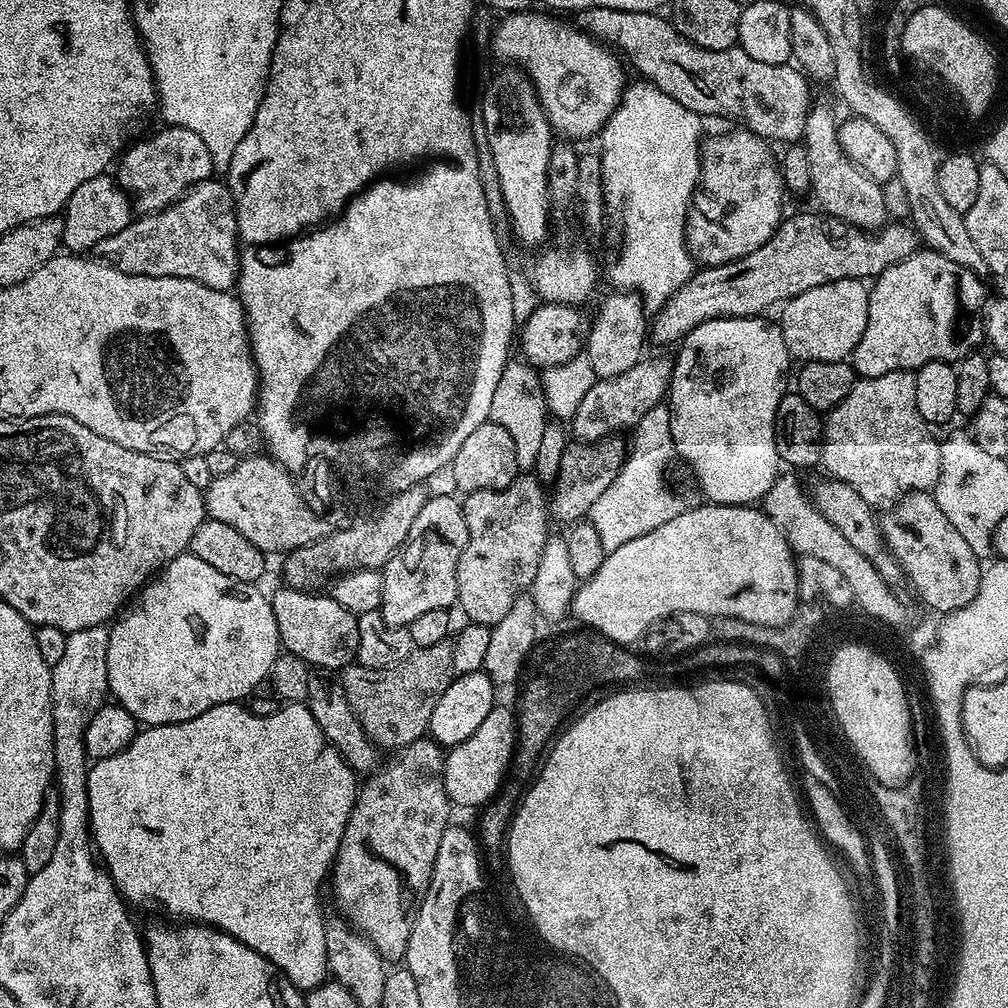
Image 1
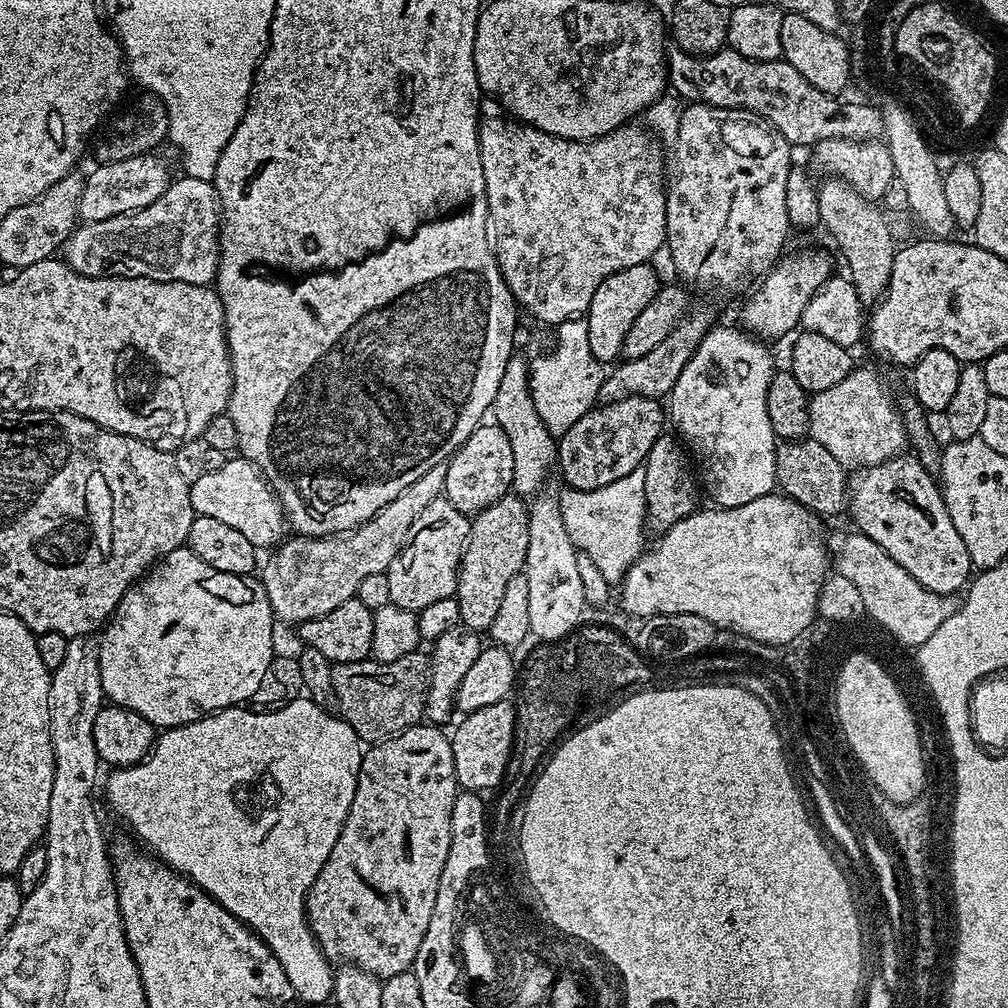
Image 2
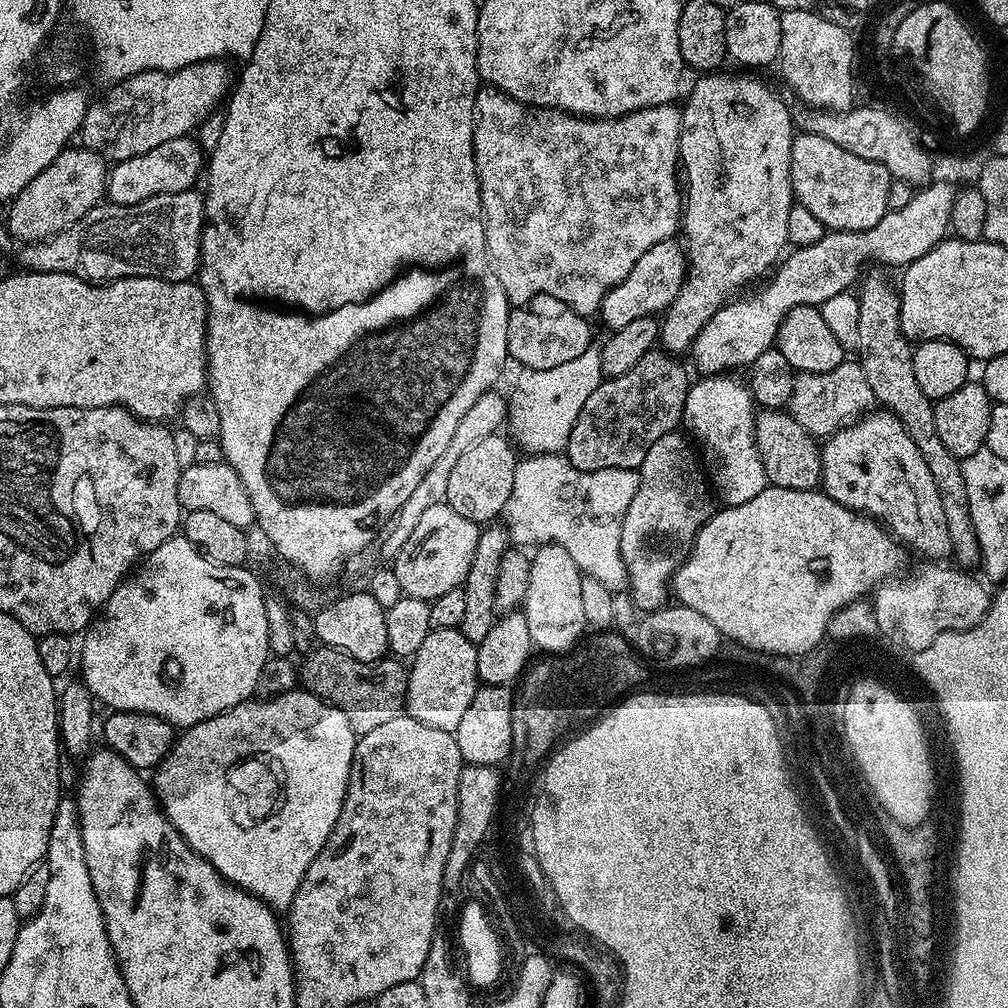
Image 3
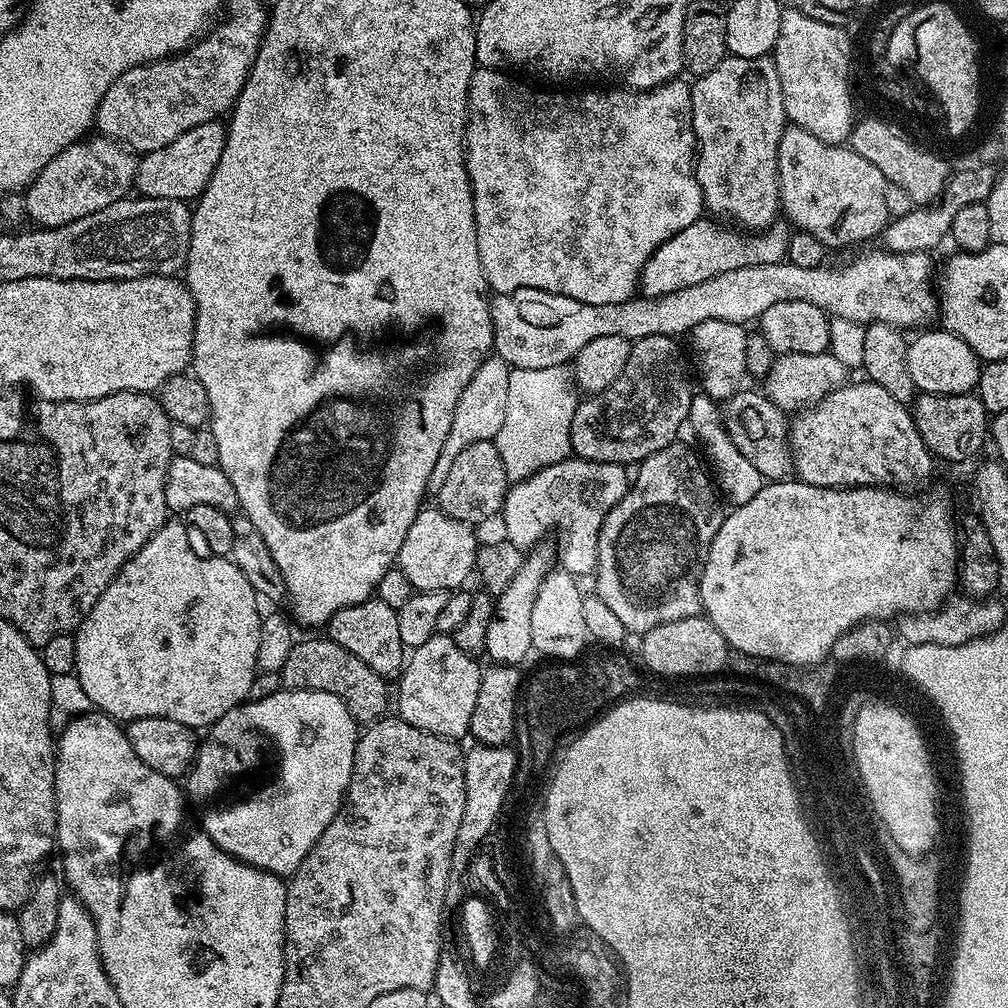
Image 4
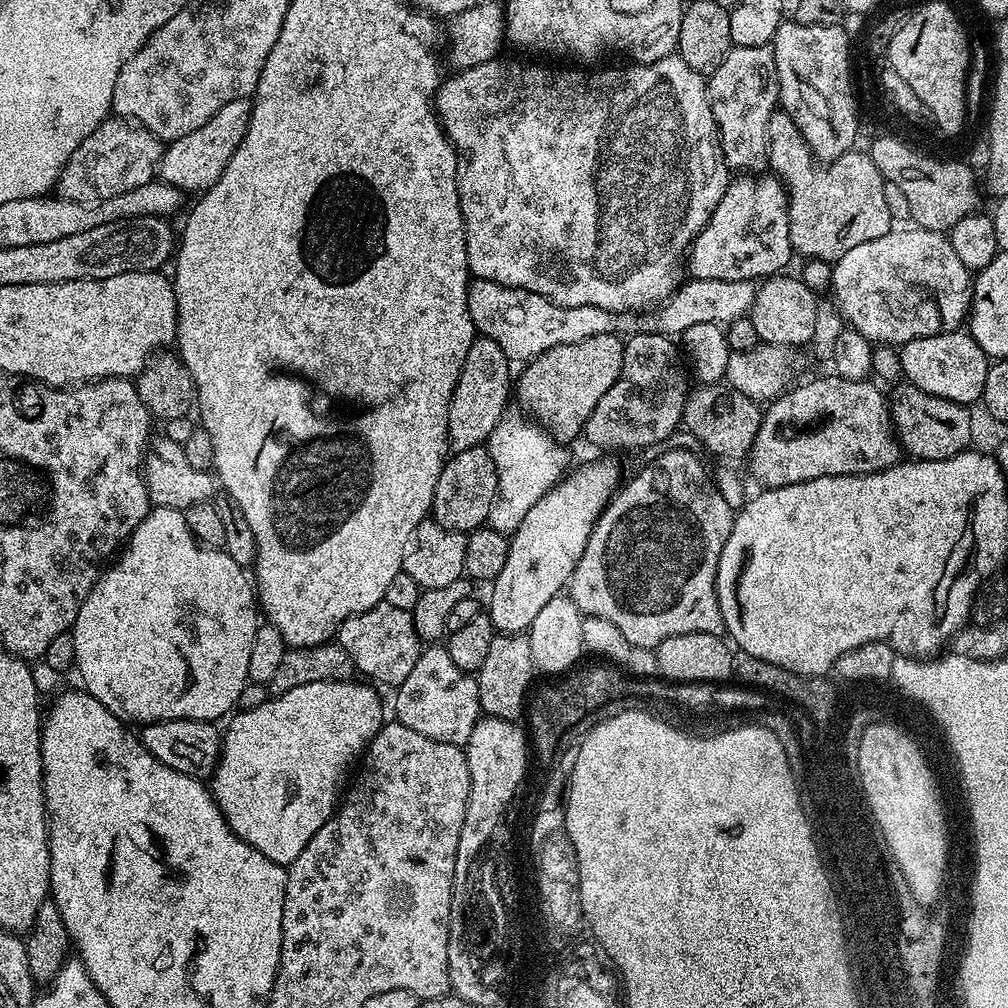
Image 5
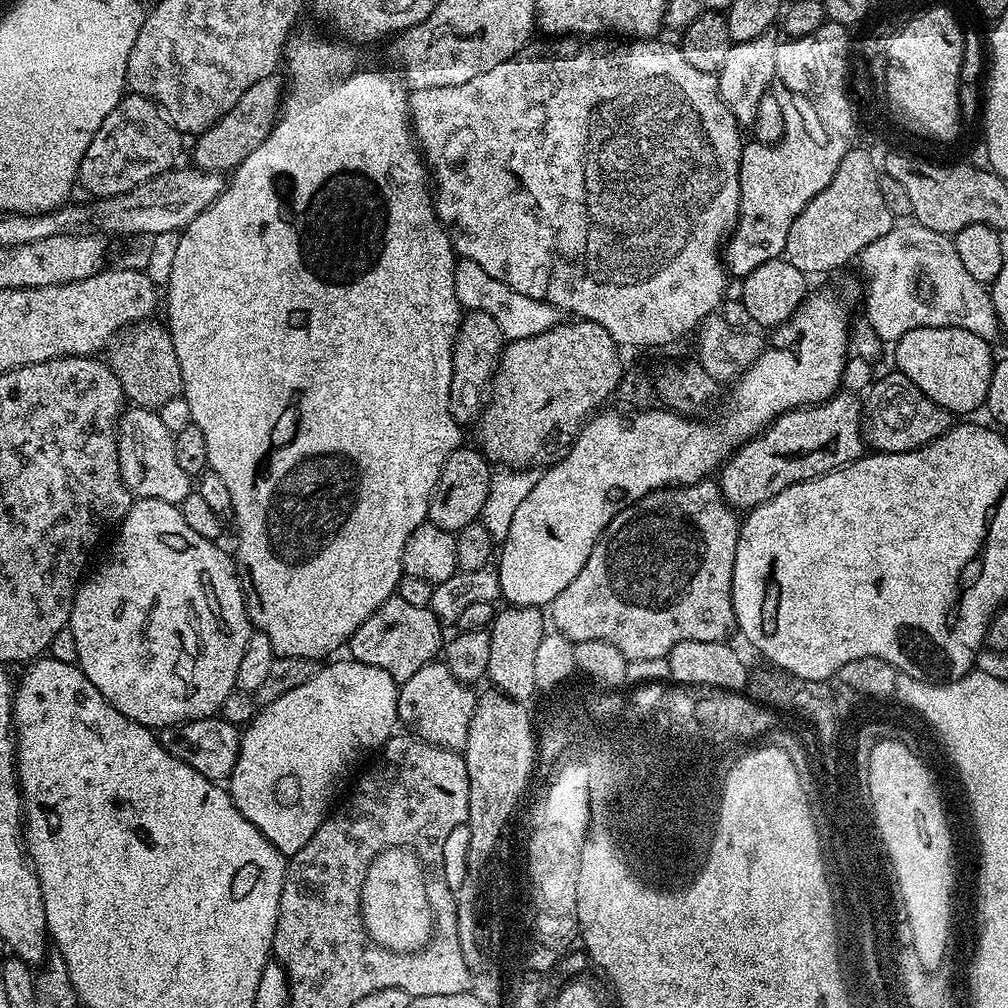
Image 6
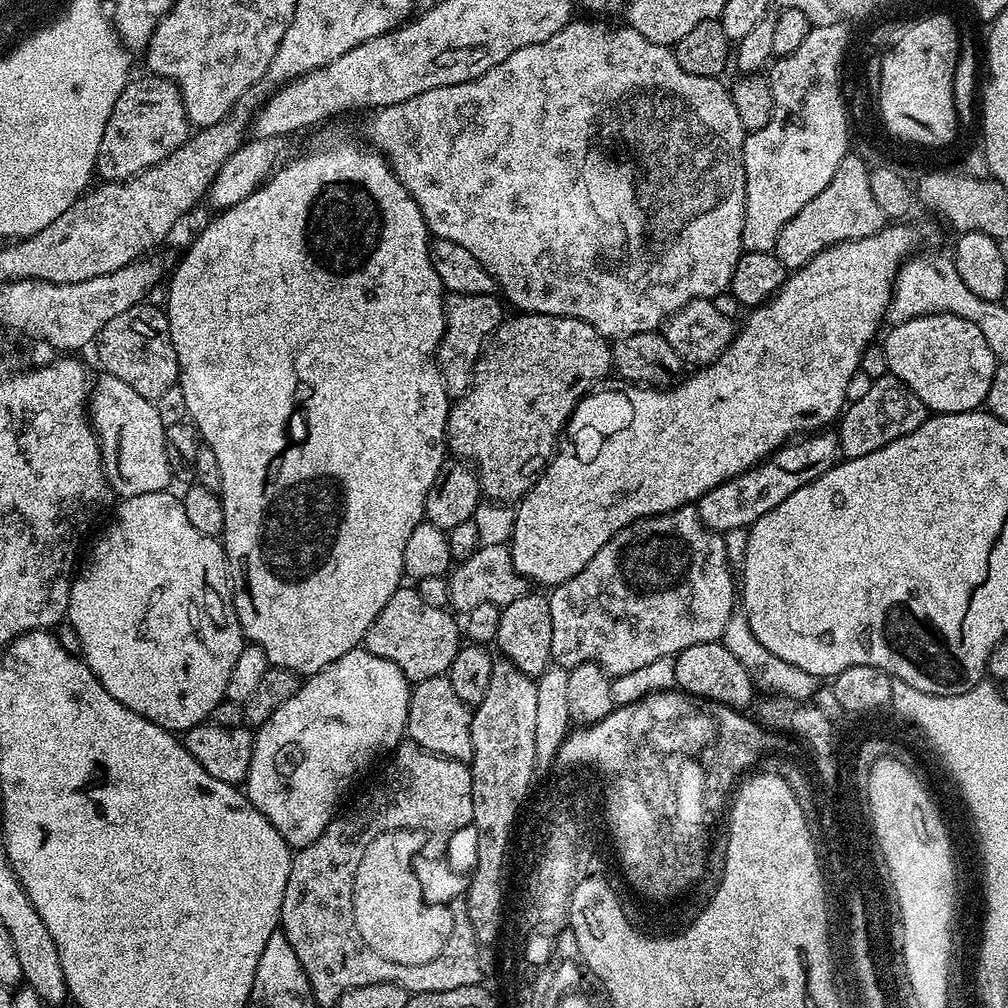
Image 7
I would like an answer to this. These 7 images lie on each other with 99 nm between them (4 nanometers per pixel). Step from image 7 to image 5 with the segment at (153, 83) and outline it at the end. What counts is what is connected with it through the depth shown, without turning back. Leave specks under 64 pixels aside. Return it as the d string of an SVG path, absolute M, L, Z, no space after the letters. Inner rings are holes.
M123 118L106 119L70 154L60 175L59 195L74 202L94 202L146 186L157 175L164 150L160 139L139 124Z

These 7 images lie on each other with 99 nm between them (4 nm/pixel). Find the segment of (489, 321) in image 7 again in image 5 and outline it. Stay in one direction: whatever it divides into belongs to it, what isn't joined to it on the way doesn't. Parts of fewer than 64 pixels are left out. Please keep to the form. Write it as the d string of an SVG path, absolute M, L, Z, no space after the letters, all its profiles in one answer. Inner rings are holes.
M477 335L475 342L462 362L462 374L454 386L454 394L448 407L448 446L452 452L481 447L487 441L490 430L504 419L508 404L508 391L514 388L514 372L510 369L508 355L494 342L494 338Z

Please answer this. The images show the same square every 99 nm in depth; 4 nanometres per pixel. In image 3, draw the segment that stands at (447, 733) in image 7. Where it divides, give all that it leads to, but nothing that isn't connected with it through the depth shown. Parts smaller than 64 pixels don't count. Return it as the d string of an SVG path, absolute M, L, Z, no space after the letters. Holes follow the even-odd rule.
M434 628L428 631L426 638L422 638L422 646L410 657L408 668L408 685L404 707L406 715L418 722L426 722L426 726L434 726L438 730L455 733L458 722L462 722L470 702L474 702L474 694L480 684L478 678L478 654L476 645L462 634L459 628Z

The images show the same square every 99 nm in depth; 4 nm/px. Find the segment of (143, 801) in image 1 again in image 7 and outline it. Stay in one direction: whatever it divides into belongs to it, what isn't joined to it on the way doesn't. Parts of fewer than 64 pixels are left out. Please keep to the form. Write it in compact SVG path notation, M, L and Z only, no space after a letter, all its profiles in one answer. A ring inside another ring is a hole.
M361 646L342 654L338 662L330 662L322 670L307 677L301 683L294 698L286 698L264 724L254 732L254 750L250 758L250 770L246 781L248 800L282 834L289 848L305 848L337 815L340 799L352 784L352 779L375 756L391 753L405 739L408 727L408 697L410 681L386 658L370 654Z

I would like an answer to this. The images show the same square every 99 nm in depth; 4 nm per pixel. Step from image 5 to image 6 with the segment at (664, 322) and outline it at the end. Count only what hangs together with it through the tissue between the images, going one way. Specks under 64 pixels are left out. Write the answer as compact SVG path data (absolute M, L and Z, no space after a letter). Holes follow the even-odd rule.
M463 258L457 259L454 270L454 290L458 294L461 309L490 314L490 318L498 322L498 330L502 330L505 341L508 342L522 338L534 338L538 334L550 331L562 320L559 308L547 304L544 300L535 300L526 294L518 294L518 290L506 286L506 282L498 278L490 278L490 274L486 274L486 270L478 266L478 262L470 262Z

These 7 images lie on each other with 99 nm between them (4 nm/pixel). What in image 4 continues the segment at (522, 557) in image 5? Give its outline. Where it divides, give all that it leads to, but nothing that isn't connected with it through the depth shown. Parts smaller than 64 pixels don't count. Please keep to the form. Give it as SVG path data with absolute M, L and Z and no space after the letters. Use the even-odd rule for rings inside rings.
M532 550L524 557L524 564L511 579L508 587L495 597L490 618L490 630L486 630L484 652L492 664L523 665L528 652L533 651L530 634L530 610L534 610L534 598L538 598L538 586L550 571L548 556L541 550Z

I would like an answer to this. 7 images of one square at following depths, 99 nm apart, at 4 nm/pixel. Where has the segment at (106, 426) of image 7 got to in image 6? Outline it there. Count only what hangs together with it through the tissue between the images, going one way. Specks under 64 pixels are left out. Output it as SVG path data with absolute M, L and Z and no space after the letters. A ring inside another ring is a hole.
M125 407L116 425L118 466L122 482L133 497L145 500L161 500L179 506L194 491L194 480L178 466L178 454L174 454L174 433L162 426L159 411L150 408Z

